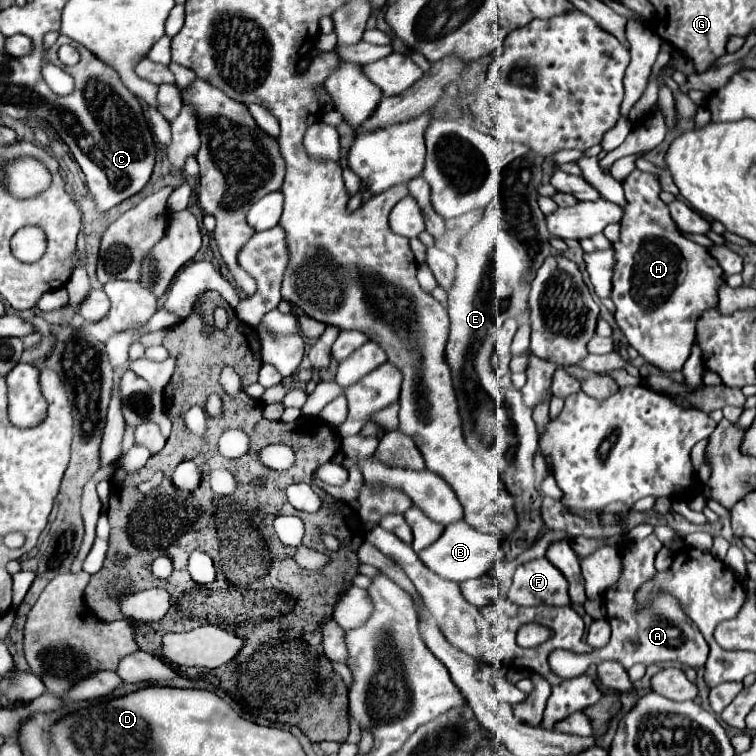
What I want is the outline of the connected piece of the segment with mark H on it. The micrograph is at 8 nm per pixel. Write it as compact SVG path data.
M633 170L623 180L623 190L627 206L621 222L621 242L613 244L613 250L617 254L613 290L613 302L617 308L615 320L627 342L639 352L639 356L645 358L645 362L661 368L663 372L681 370L687 358L691 356L691 348L695 342L695 324L699 320L699 314L707 310L707 306L715 306L717 302L717 288L725 280L723 270L719 268L715 258L711 258L707 248L679 234L675 222L669 216L667 204L659 200L661 188L653 174Z

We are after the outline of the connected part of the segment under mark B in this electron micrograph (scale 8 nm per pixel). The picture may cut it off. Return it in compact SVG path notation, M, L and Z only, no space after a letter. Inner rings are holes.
M461 520L455 526L447 526L445 532L441 534L441 538L437 542L433 542L427 550L423 550L423 554L419 554L419 558L425 562L427 568L435 570L435 574L439 574L447 580L463 582L469 578L479 578L491 570L491 566L497 560L501 540L503 540L503 536L471 530L471 526L467 526L467 522Z

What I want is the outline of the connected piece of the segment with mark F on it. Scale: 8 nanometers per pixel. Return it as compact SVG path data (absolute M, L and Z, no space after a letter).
M537 558L521 564L515 570L513 584L509 588L509 600L517 606L569 606L567 580L559 570L547 560Z

